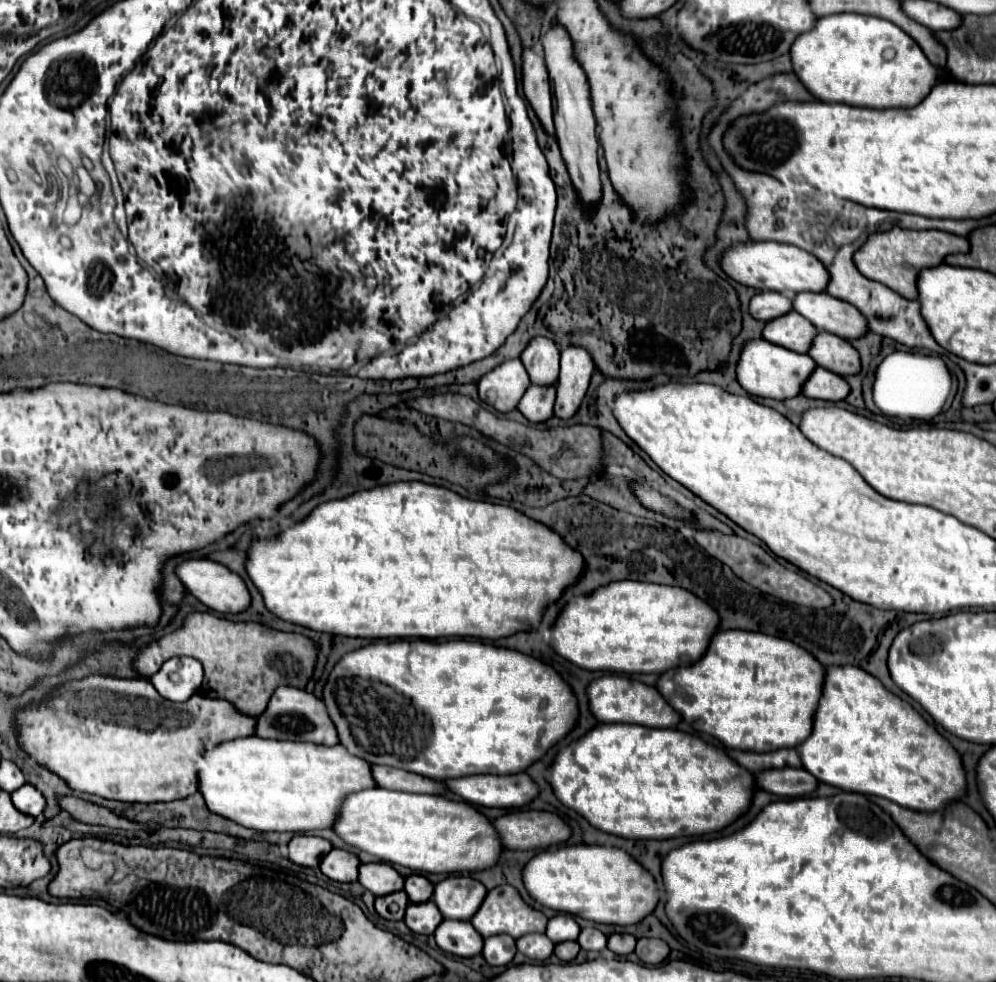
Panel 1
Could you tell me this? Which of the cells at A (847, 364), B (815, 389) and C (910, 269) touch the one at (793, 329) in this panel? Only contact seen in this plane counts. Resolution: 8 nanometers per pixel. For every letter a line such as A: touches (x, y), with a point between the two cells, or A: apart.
A: touches (811, 342)
B: apart
C: apart

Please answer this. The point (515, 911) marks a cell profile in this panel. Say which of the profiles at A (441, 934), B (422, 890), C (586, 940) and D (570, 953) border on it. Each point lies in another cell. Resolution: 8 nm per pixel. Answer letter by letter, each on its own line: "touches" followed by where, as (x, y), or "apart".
A: touches (476, 929)
B: apart
C: apart
D: apart

